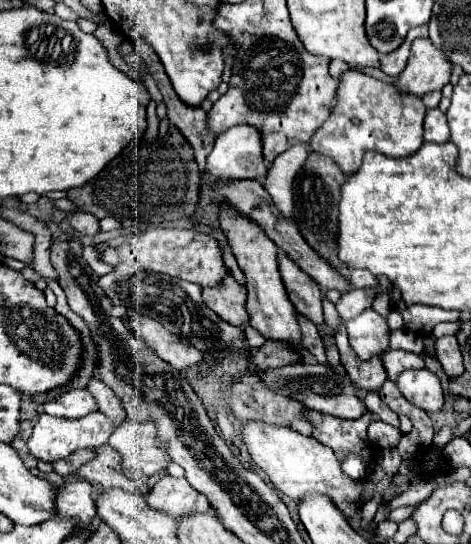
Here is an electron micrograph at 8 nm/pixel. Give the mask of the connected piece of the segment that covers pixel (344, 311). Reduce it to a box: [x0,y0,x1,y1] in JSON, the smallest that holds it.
[337,289,375,321]

